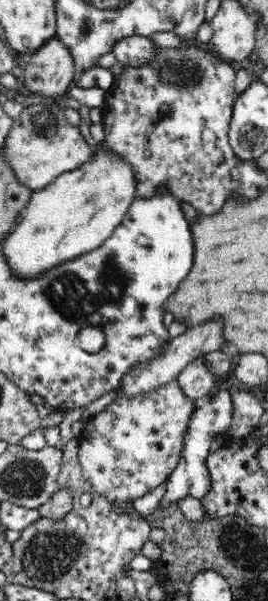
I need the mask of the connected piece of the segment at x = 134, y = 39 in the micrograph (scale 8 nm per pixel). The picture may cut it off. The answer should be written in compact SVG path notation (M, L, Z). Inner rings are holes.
M134 35L117 42L112 52L119 63L124 63L125 66L141 67L156 54L158 47L149 37Z

